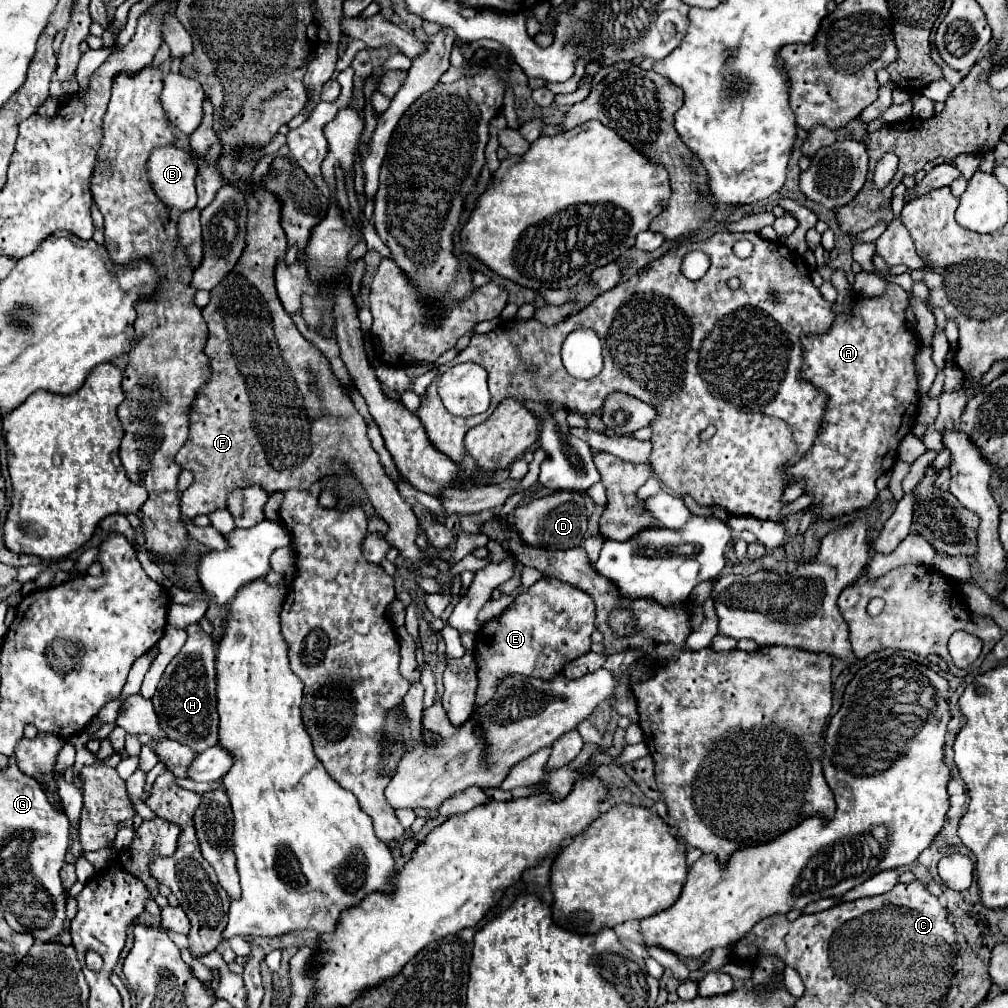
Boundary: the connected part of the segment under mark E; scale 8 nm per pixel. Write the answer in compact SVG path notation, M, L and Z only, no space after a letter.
M542 577L522 593L502 615L482 625L476 639L478 655L478 697L476 707L492 699L496 685L508 673L522 673L540 679L552 679L562 667L588 653L594 627L594 601L588 593L564 585L558 579Z

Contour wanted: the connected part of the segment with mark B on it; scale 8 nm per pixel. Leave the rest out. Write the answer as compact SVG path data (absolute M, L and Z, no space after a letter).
M174 145L152 149L152 153L146 161L146 169L148 169L148 177L150 177L150 183L152 183L152 189L158 197L158 201L162 201L164 207L172 215L194 209L194 205L196 205L196 187L194 187L196 165L194 165L194 159L188 151L182 151Z

